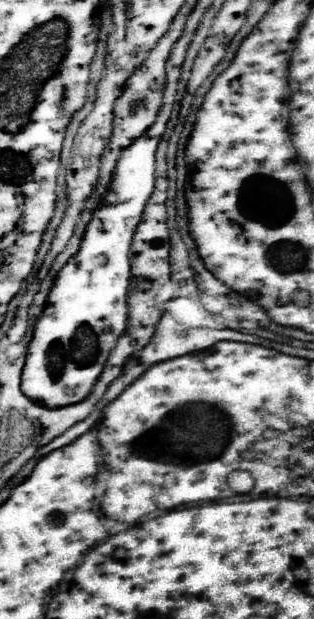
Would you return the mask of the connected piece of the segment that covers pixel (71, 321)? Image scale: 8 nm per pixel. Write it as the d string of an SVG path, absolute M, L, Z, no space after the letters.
M146 132L122 150L110 192L106 194L102 208L94 212L82 238L80 252L60 270L48 294L44 314L34 326L20 388L24 396L46 404L46 408L62 408L82 402L102 374L118 336L126 330L126 300L132 278L130 242L154 190L154 152L158 140L158 136Z

